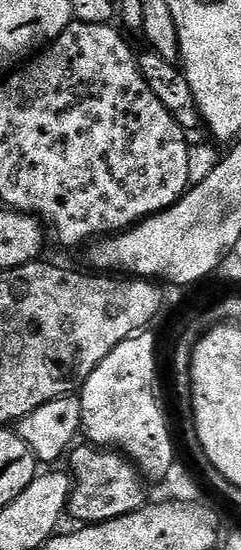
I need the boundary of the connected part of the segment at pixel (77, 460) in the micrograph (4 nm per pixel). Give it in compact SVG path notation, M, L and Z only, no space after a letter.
M82 442L71 447L68 453L69 460L72 483L68 516L69 519L79 520L77 522L79 525L103 524L112 518L132 514L148 502L148 496L142 489L144 477L135 468L134 462L129 456L117 450Z

